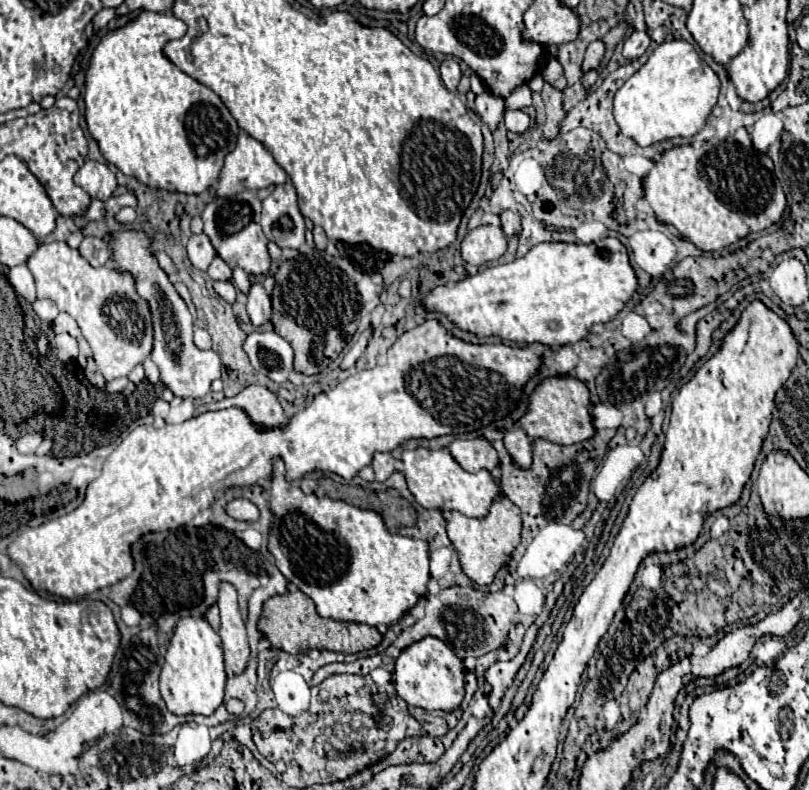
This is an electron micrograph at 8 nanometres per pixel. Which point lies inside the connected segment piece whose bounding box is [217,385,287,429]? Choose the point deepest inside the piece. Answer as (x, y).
(259, 403)

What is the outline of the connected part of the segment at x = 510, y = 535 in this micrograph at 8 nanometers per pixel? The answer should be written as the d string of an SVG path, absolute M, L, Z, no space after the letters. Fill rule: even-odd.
M497 497L485 519L471 519L453 511L447 521L447 533L459 555L463 573L475 585L485 587L491 585L497 571L509 563L511 553L521 541L521 511L507 497Z

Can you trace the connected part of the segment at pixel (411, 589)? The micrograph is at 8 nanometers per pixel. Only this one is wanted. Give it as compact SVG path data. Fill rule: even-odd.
M275 459L275 473L271 477L271 487L269 487L269 501L271 501L271 511L273 511L273 533L269 537L269 551L275 555L277 559L277 567L279 571L285 575L285 579L289 583L295 583L305 595L309 595L315 605L317 605L317 613L321 617L329 617L335 621L347 621L347 623L367 623L367 625L395 625L413 605L417 605L417 601L427 593L427 583L429 583L429 543L421 541L421 539L411 539L411 537L401 537L401 535L391 535L383 523L383 519L375 513L375 511L363 511L359 507L353 507L345 501L333 501L329 497L315 497L315 495L305 495L299 487L295 487L293 483L289 483L285 479L285 469L283 469L283 461Z

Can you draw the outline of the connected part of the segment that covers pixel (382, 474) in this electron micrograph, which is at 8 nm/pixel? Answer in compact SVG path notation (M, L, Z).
M375 453L373 457L373 469L375 469L375 477L377 481L385 481L391 477L391 473L395 471L395 459L391 453Z

